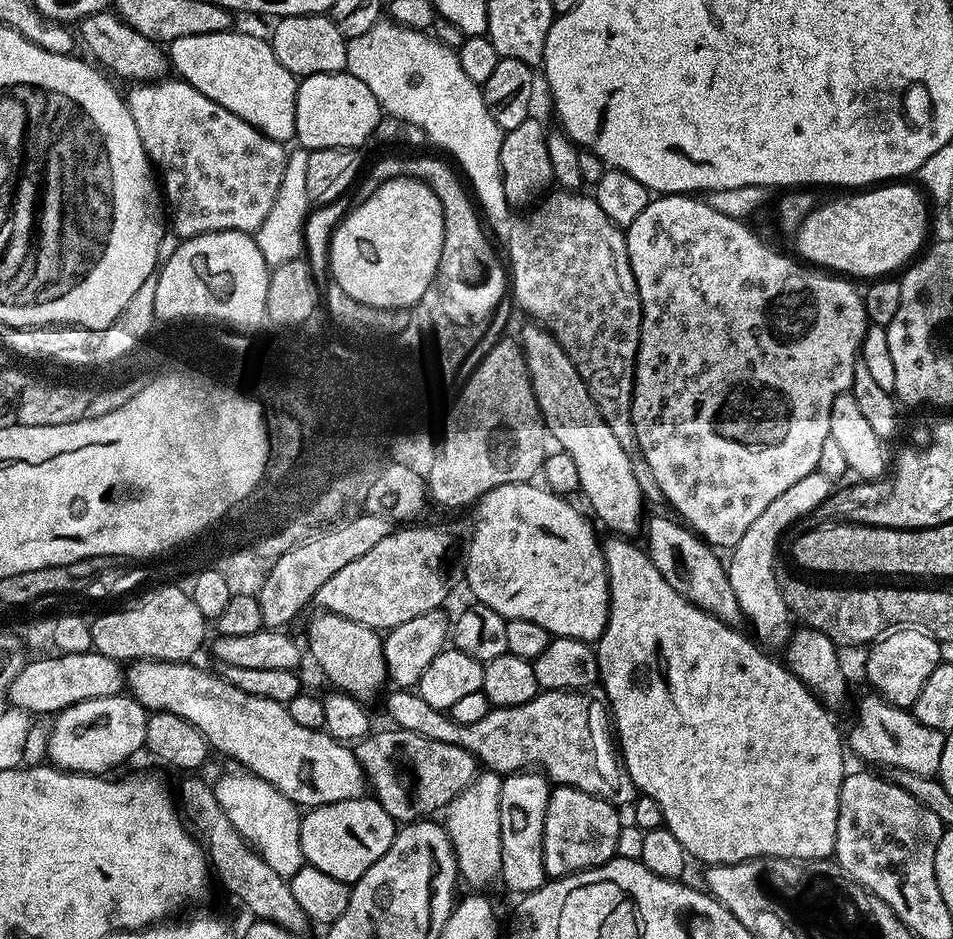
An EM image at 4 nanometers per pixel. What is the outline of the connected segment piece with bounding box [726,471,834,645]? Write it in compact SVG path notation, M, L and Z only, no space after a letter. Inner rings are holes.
M811 472L809 476L802 478L802 482L794 482L790 490L774 498L774 502L770 502L770 506L766 506L766 510L758 514L758 519L750 526L750 530L746 530L746 534L742 534L741 540L730 550L729 556L732 557L727 557L726 560L730 590L734 590L734 598L738 598L743 619L748 619L756 627L757 634L761 636L759 639L765 645L783 645L790 636L790 628L787 628L790 615L775 580L778 571L776 547L780 544L780 535L795 520L802 519L804 515L808 516L810 510L819 507L833 491L833 481L827 480L821 472Z

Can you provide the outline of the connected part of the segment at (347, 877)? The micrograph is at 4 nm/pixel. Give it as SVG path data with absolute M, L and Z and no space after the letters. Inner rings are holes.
M374 798L320 804L305 811L300 821L302 854L309 865L339 882L353 885L390 850L397 831L398 821L390 818Z

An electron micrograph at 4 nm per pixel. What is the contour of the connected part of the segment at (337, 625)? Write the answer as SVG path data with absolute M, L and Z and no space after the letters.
M333 612L316 615L320 616L308 624L308 648L325 678L332 683L331 687L352 696L357 702L372 700L380 691L383 693L384 683L387 685L390 677L381 633L350 618L335 616Z

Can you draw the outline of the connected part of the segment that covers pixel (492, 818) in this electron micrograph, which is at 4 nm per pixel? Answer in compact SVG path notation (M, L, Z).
M487 770L477 771L476 777L462 790L462 794L449 802L446 815L442 820L448 830L448 837L456 855L456 867L459 875L468 884L473 884L473 889L484 890L487 884L497 883L500 880L500 867L502 866L502 838L500 837L500 799L502 798L501 777L497 773Z

